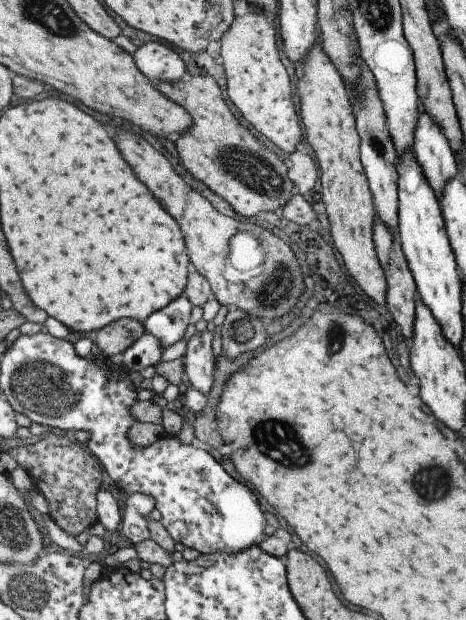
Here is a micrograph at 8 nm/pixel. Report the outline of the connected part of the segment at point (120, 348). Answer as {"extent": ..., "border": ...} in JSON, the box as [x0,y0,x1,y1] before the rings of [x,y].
{"extent":[96,317,144,359],"border":[[[122,317],[97,330],[96,346],[100,354],[109,359],[112,355],[124,352],[144,332],[139,320]]]}

